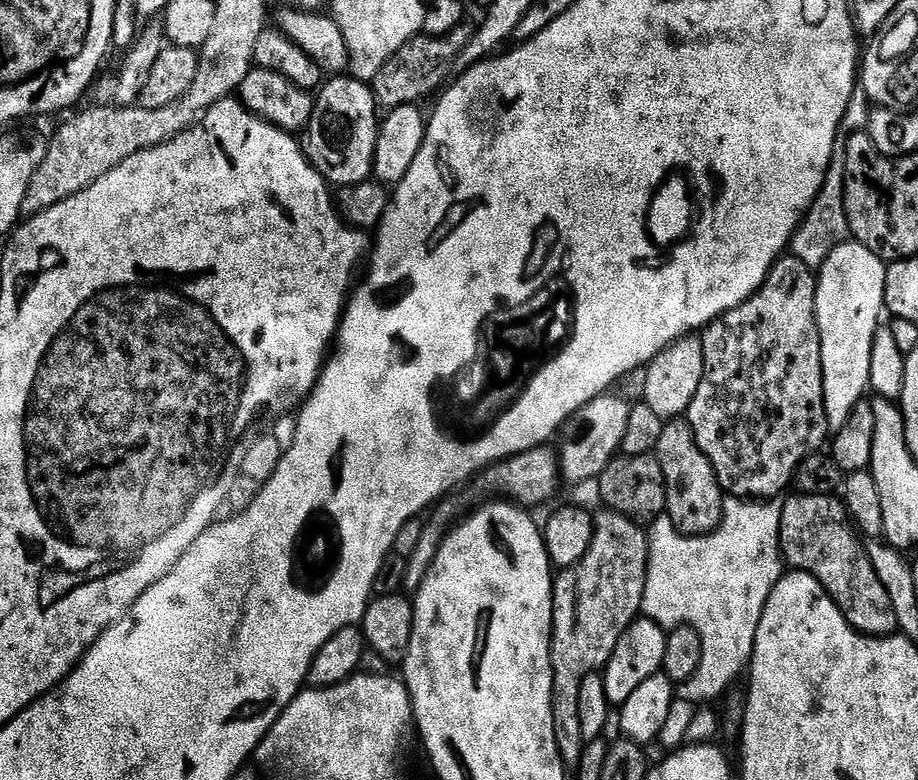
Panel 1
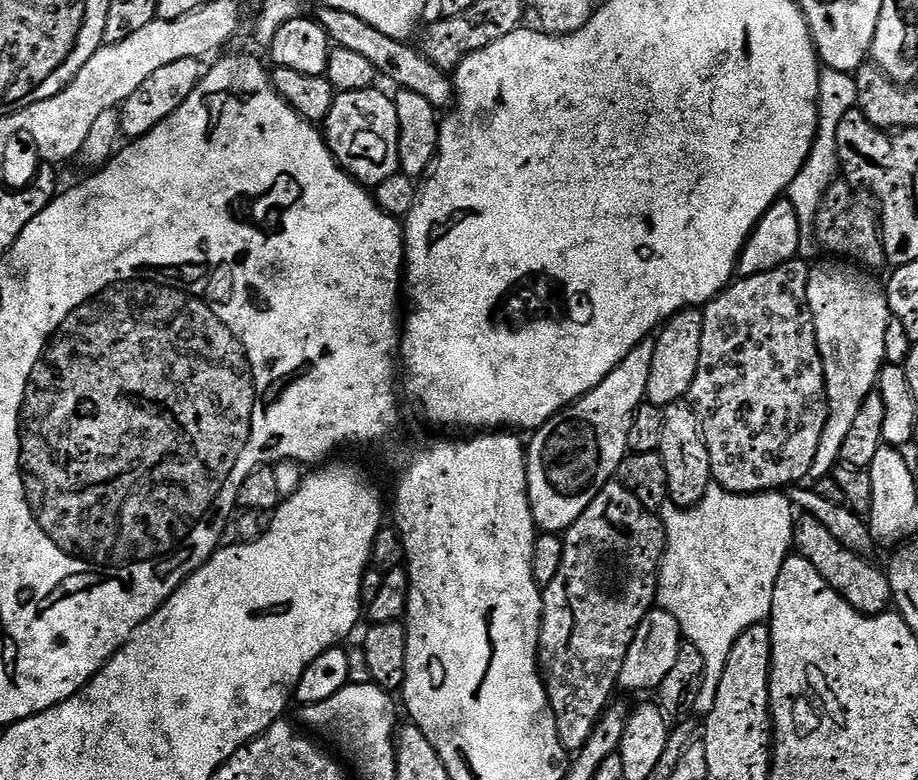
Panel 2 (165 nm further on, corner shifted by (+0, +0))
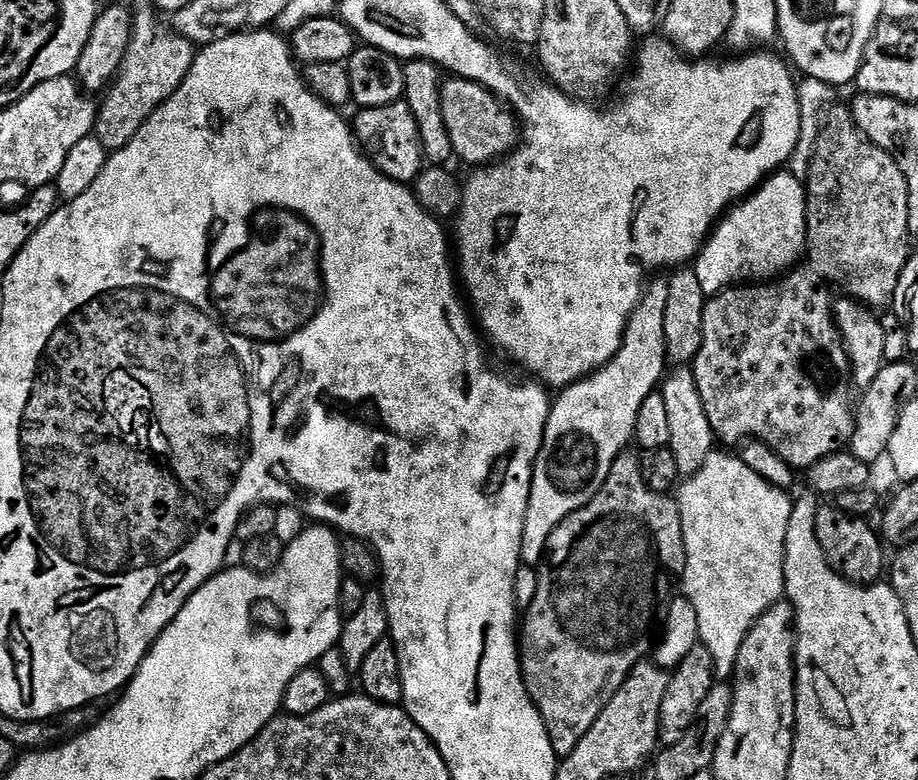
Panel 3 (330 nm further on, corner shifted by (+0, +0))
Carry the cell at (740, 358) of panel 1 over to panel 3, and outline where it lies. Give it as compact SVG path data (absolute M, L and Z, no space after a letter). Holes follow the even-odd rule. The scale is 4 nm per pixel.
M800 266L795 270L771 281L756 282L751 286L733 286L716 293L705 303L702 318L702 350L698 350L694 361L694 371L698 386L698 394L702 394L702 406L706 406L706 418L710 418L712 435L724 444L736 444L749 438L761 440L770 450L774 450L793 470L807 470L820 457L829 456L841 451L852 442L852 421L854 419L854 381L852 378L852 362L840 331L836 325L833 297L828 297L829 289L826 281L811 268Z

